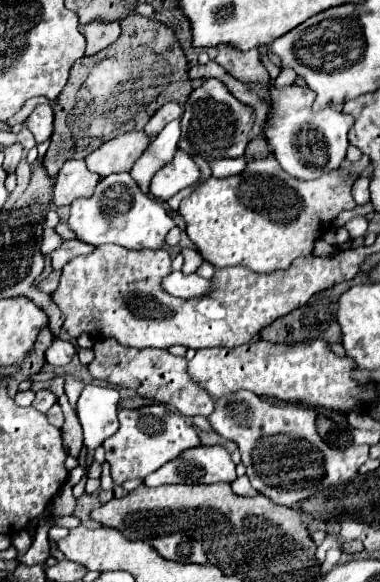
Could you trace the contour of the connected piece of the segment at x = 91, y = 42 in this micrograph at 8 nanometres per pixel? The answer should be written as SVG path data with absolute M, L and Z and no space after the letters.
M90 21L86 27L80 29L86 37L86 55L94 55L108 45L112 45L120 35L120 21Z

